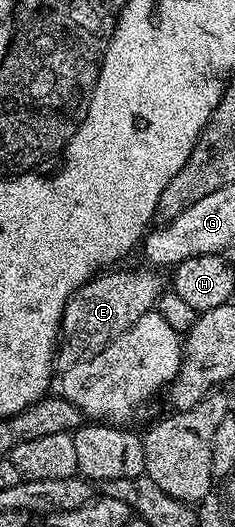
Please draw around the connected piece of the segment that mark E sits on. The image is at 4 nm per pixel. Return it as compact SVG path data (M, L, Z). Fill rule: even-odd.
M139 269L136 273L110 273L92 276L67 300L61 326L61 348L57 353L60 370L67 369L73 362L102 349L114 337L122 335L134 321L141 319L141 315L154 310L165 292L162 279L147 269Z

